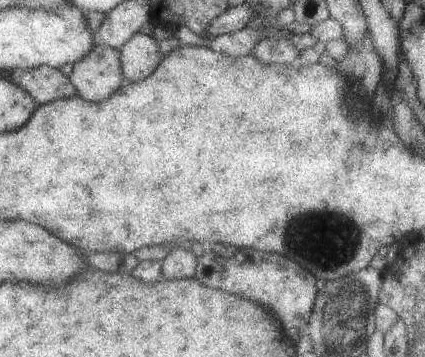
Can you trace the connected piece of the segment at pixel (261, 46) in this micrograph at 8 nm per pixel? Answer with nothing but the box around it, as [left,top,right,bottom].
[250,33,298,65]

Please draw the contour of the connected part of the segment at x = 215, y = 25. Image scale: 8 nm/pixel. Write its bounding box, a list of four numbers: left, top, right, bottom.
[204,2,259,39]

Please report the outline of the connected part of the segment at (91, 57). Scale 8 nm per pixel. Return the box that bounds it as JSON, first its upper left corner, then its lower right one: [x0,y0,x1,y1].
[69,43,124,102]

